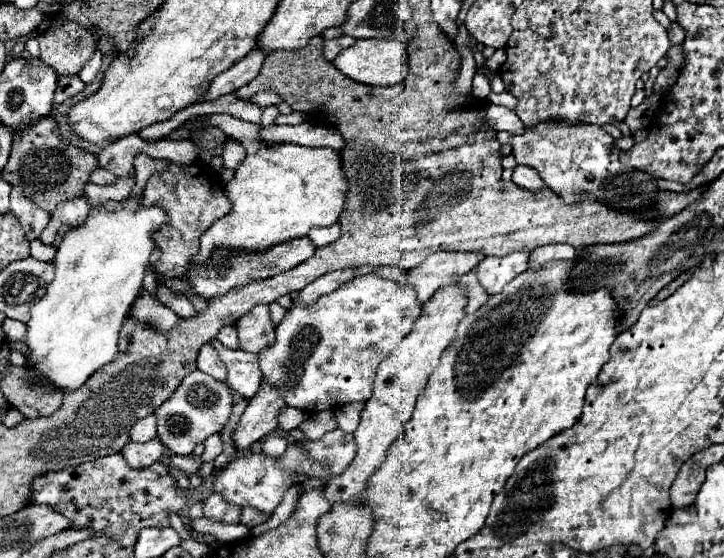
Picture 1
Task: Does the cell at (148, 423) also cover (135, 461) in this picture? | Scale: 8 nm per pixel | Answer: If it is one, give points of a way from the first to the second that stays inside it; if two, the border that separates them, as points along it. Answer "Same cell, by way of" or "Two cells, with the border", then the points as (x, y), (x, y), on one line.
Two cells, with the border (130, 439), (134, 441), (134, 443), (145, 443), (150, 439), (153, 440), (153, 438), (158, 437)

